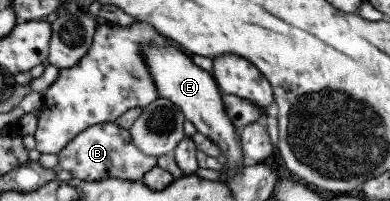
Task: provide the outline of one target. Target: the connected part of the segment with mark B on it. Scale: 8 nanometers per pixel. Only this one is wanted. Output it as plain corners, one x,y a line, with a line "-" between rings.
104,122
85,128
69,144
57,153
56,167
70,172
71,178
86,181
98,181
106,178
140,181
148,168
154,167
157,157
147,157
130,143
130,132
113,122

